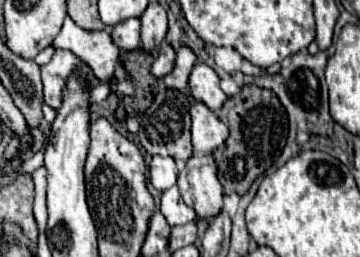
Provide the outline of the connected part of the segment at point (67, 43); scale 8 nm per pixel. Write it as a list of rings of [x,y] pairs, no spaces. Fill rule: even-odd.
[[[68,16],[64,20],[60,34],[56,36],[56,40],[52,44],[56,48],[74,52],[80,60],[84,60],[92,68],[92,72],[98,76],[98,80],[102,80],[102,84],[98,84],[98,88],[94,88],[90,92],[90,102],[98,104],[98,102],[106,100],[110,94],[110,88],[106,88],[106,80],[110,80],[110,76],[114,76],[116,70],[122,70],[122,64],[118,60],[118,48],[110,40],[108,32],[82,30]]]

